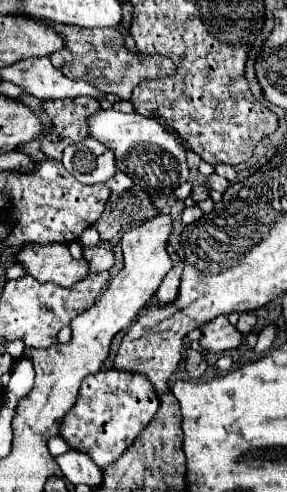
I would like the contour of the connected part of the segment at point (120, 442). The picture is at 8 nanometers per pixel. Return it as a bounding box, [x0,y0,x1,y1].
[60,368,158,468]

